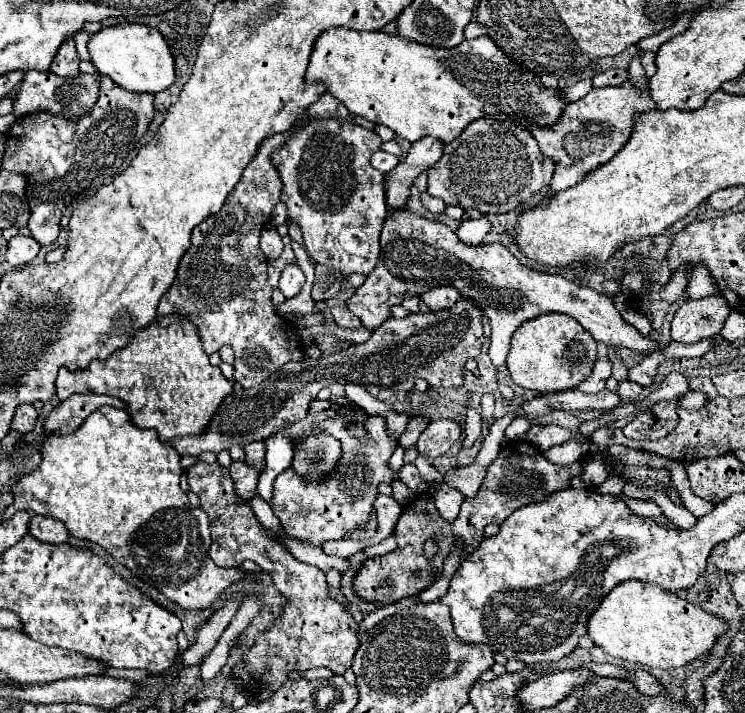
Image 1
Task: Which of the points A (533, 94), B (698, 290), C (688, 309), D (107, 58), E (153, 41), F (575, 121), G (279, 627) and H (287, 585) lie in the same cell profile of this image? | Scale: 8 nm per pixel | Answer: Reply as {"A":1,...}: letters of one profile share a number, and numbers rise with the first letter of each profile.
{"A":1,"B":2,"C":3,"D":4,"E":4,"F":5,"G":6,"H":6}

